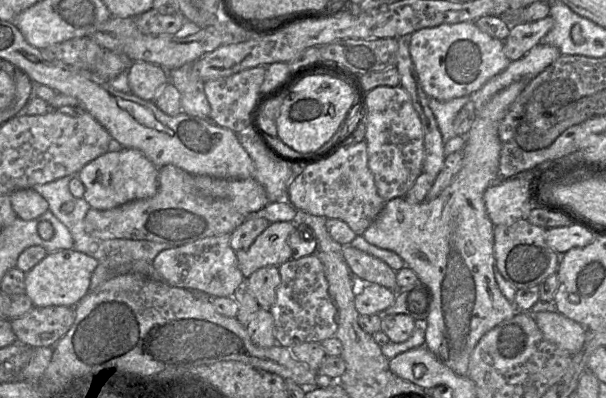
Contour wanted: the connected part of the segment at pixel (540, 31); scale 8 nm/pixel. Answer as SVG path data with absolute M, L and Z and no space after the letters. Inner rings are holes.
M547 16L534 22L512 23L509 35L503 40L504 55L514 61L523 57L552 29L554 21Z

